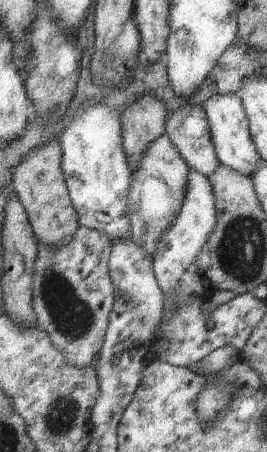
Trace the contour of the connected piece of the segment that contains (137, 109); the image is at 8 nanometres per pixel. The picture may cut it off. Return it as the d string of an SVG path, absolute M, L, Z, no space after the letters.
M146 89L130 99L119 114L122 152L130 172L136 169L146 147L164 134L165 111L164 103Z

